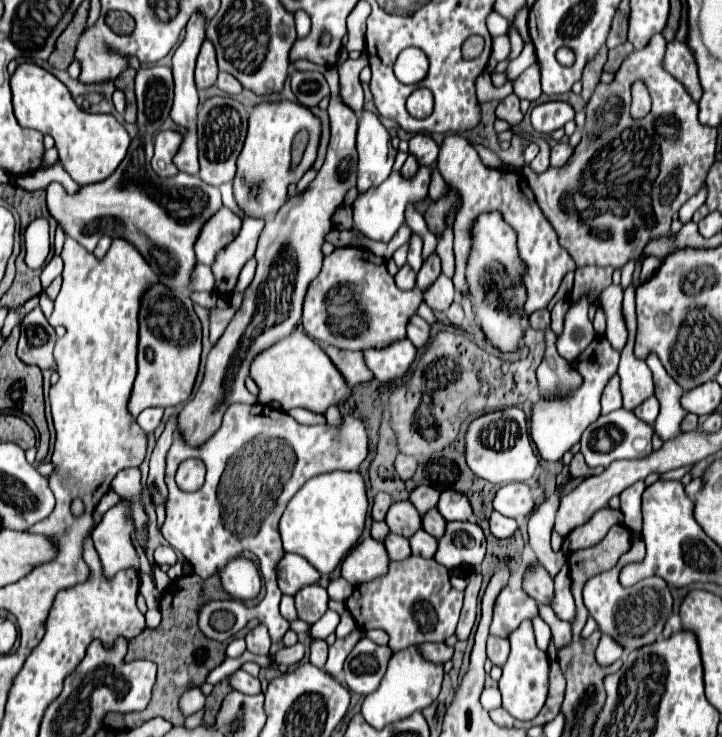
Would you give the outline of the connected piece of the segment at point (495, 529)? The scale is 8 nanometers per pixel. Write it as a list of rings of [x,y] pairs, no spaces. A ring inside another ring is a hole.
[[[493,512],[491,514],[491,532],[497,536],[497,538],[511,538],[515,534],[515,530],[519,528],[517,522],[513,518],[507,518],[499,512]]]

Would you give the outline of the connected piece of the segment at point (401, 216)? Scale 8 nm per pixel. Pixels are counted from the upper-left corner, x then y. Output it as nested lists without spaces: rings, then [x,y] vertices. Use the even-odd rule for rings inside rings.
[[[419,166],[417,174],[405,178],[401,176],[401,172],[391,172],[389,178],[377,186],[377,188],[369,188],[365,194],[359,194],[359,198],[353,204],[353,220],[355,220],[355,228],[371,238],[371,240],[379,240],[379,242],[387,242],[393,238],[393,234],[403,226],[405,222],[405,210],[409,204],[417,204],[421,200],[427,198],[427,188],[431,184],[431,166]]]

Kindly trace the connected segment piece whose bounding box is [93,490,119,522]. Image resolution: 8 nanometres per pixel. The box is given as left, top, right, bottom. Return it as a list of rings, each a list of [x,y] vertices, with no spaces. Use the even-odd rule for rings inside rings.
[[[109,490],[109,492],[103,496],[103,500],[97,504],[95,512],[93,512],[93,518],[95,518],[95,522],[99,522],[99,520],[101,520],[101,516],[103,516],[103,512],[105,512],[107,508],[111,508],[113,504],[117,504],[117,502],[119,502],[119,496],[117,496],[113,490]]]

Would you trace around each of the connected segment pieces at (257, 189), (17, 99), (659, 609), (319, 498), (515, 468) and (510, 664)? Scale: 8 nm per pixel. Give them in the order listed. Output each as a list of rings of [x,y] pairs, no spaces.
[[[289,100],[261,102],[249,114],[249,132],[245,146],[237,158],[237,176],[233,182],[235,202],[245,214],[245,218],[269,218],[285,202],[287,186],[299,182],[305,170],[291,168],[291,142],[299,130],[307,128],[309,137],[314,140],[314,158],[321,137],[321,120],[305,106]]]
[[[21,64],[11,76],[11,90],[17,122],[23,128],[33,128],[55,138],[59,162],[79,186],[105,180],[121,164],[129,148],[127,130],[111,114],[87,114],[79,110],[65,84],[61,84],[53,74],[37,64]]]
[[[639,540],[631,546],[627,554],[621,556],[615,568],[587,580],[582,591],[583,602],[589,614],[595,619],[598,629],[602,634],[609,634],[611,638],[615,638],[621,646],[625,646],[625,650],[641,648],[643,644],[655,642],[667,622],[667,616],[671,614],[671,604],[673,604],[669,586],[663,578],[655,576],[643,578],[641,582],[629,588],[619,584],[619,572],[623,570],[623,566],[631,562],[641,562],[643,558],[645,558],[645,544]]]
[[[329,472],[305,482],[305,486],[291,498],[281,516],[279,532],[287,552],[307,558],[321,574],[331,574],[357,546],[365,530],[369,514],[369,500],[365,480],[359,472]]]
[[[505,408],[479,416],[467,430],[467,464],[483,480],[493,484],[527,482],[539,468],[539,458],[531,446],[531,424],[521,408]]]
[[[531,620],[521,622],[521,626],[509,636],[509,642],[511,642],[511,654],[503,666],[503,676],[499,680],[499,692],[503,696],[503,708],[519,720],[533,720],[547,700],[551,662],[549,662],[547,652],[539,650],[535,644]]]

